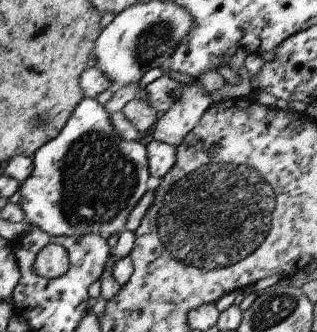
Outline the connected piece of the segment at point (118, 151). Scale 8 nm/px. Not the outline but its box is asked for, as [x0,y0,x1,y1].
[19,97,150,239]

